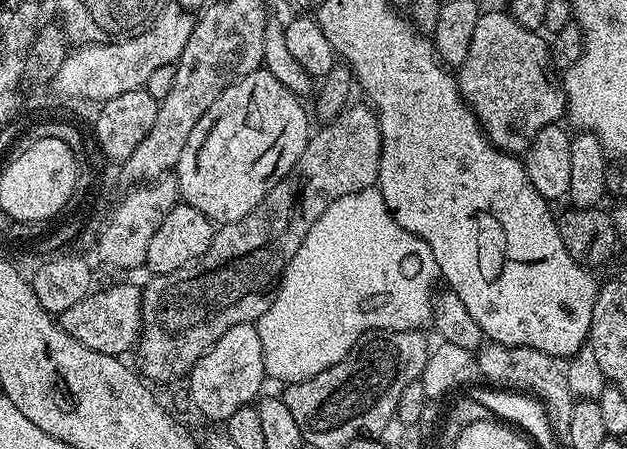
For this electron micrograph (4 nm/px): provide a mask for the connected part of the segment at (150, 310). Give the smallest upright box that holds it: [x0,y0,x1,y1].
[136,105,382,383]

